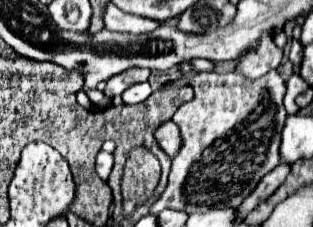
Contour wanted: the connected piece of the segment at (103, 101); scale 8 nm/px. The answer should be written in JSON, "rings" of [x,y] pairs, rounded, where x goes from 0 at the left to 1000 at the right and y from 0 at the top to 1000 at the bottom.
{"rings":[[[265,379],[262,396],[275,405],[294,458],[319,471],[319,480],[329,480],[329,471],[339,476],[358,458],[358,441],[313,392],[281,392],[278,383]]]}

